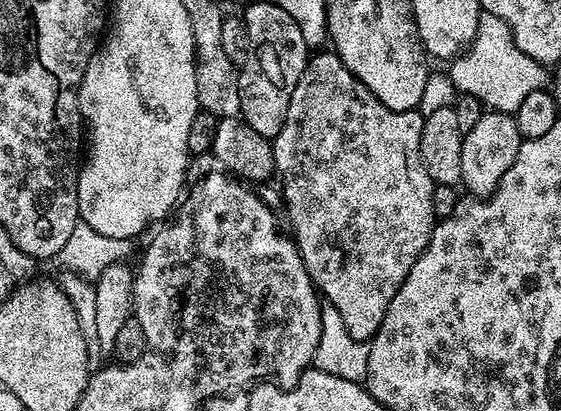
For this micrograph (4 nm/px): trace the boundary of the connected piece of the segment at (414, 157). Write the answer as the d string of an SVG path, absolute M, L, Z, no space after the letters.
M316 51L311 54L306 63L306 67L302 71L302 75L298 79L298 87L294 87L294 95L290 95L290 107L286 111L286 123L282 127L282 131L278 131L276 137L271 138L272 150L274 151L274 163L276 164L275 176L280 177L280 181L284 184L284 209L288 212L288 221L292 224L290 228L290 236L293 241L296 242L296 250L300 253L302 263L306 267L306 271L310 275L313 285L316 287L317 293L327 304L334 307L338 314L342 315L343 326L346 327L346 331L350 333L356 341L363 341L365 343L371 342L372 337L378 331L378 327L382 327L382 319L386 319L386 307L390 307L390 299L394 299L394 295L398 295L398 287L402 287L402 283L406 279L406 275L410 275L410 267L414 267L416 260L422 255L422 251L430 243L430 235L432 234L432 228L436 226L437 217L434 215L434 207L432 206L432 190L434 188L434 182L430 179L430 175L426 171L426 167L422 163L422 151L420 150L420 144L422 143L422 127L424 126L424 116L417 110L411 109L410 111L390 111L390 107L386 107L386 103L381 101L368 90L368 88L362 84L346 67L346 63L342 63L342 59L337 55L335 51L327 51L328 53L320 53L324 51Z

